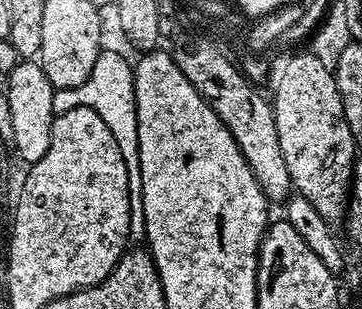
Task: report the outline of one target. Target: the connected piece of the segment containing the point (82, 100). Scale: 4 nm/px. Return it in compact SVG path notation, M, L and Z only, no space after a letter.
M104 49L97 56L97 64L93 64L93 72L81 84L73 88L56 90L53 96L53 112L64 114L73 108L84 106L93 108L109 132L113 132L113 140L117 140L117 148L121 148L121 156L125 160L125 168L129 176L129 208L132 219L143 217L143 185L139 171L139 145L137 144L137 112L135 111L135 71L132 63L126 62L119 54Z

